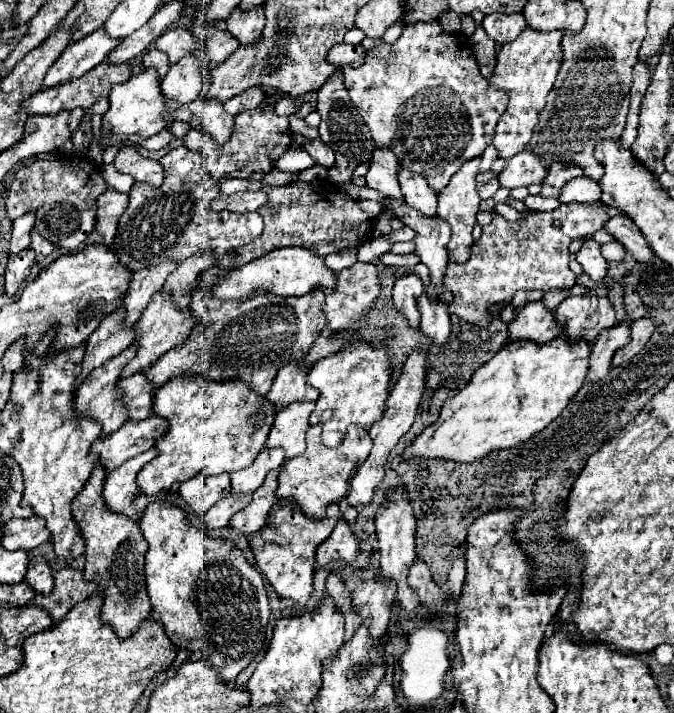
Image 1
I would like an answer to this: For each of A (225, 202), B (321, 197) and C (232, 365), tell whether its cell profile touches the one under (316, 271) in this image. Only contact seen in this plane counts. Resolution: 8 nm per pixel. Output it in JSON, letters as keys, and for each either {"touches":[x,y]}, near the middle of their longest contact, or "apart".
{"A":"apart","B":{"touches":[280,249]},"C":{"touches":[262,291]}}

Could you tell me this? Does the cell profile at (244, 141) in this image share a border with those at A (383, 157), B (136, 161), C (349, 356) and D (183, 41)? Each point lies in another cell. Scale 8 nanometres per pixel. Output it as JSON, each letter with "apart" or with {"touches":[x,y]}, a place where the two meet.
{"A":"apart","B":"apart","C":"apart","D":"apart"}

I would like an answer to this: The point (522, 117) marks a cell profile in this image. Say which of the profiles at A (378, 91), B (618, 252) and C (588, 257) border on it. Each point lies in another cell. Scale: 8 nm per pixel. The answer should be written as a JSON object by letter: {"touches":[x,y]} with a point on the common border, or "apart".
{"A":{"touches":[505,109]},"B":"apart","C":"apart"}

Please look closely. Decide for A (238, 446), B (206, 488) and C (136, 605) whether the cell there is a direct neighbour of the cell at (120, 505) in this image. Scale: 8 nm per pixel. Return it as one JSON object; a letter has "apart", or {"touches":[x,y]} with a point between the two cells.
{"A":{"touches":[145,465]},"B":"apart","C":{"touches":[105,501]}}

